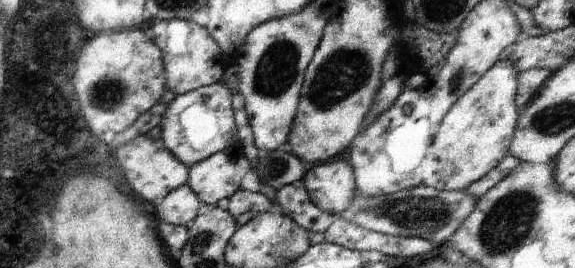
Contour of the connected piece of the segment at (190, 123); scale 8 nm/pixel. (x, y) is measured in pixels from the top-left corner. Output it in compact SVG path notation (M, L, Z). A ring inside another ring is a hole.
M220 81L177 95L167 104L163 115L161 140L165 148L186 167L238 142L231 93L232 91Z

